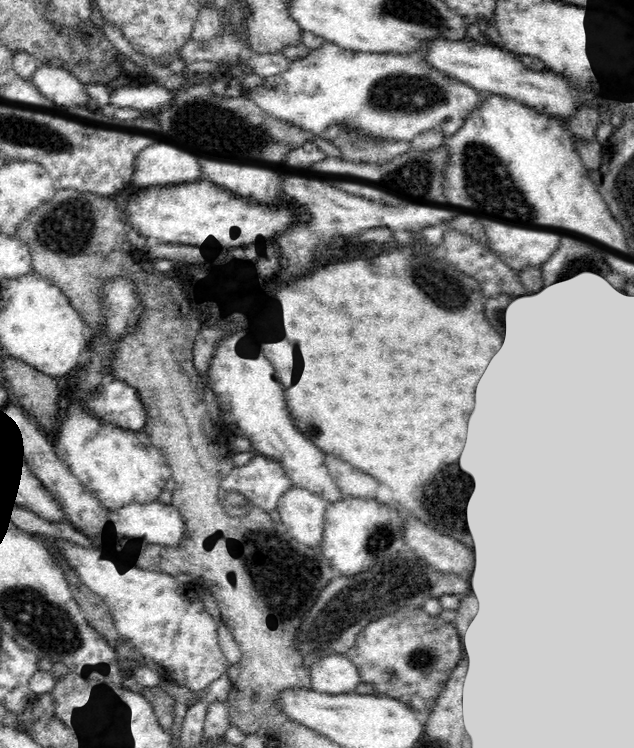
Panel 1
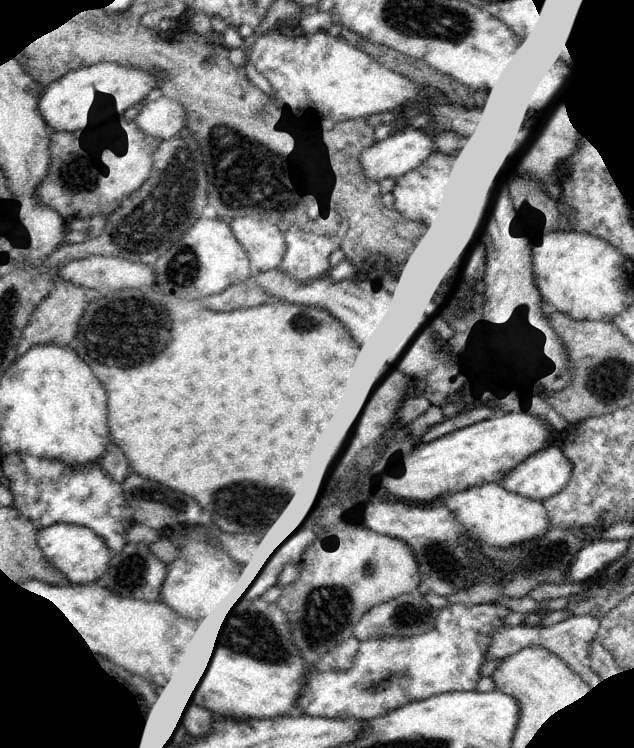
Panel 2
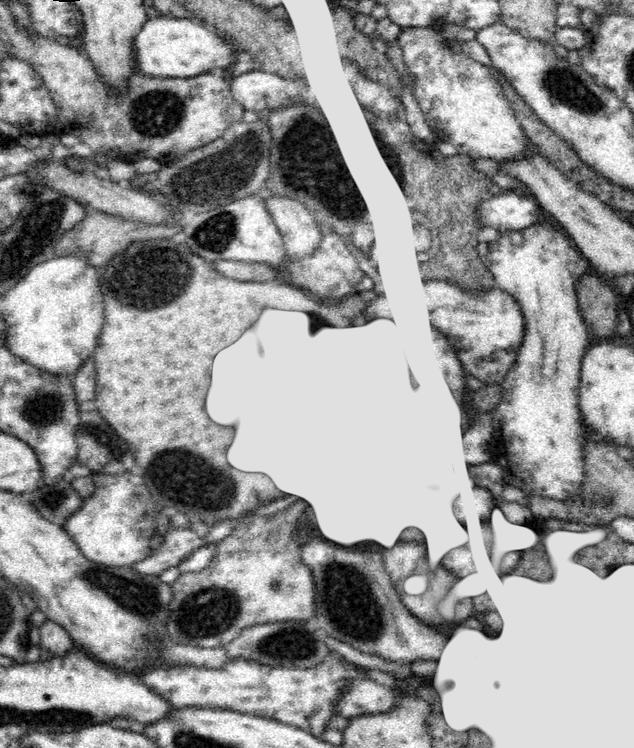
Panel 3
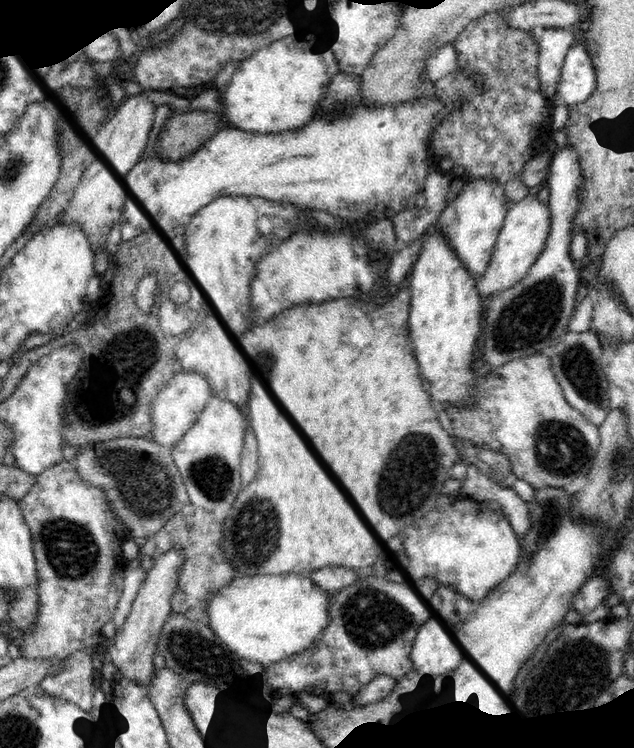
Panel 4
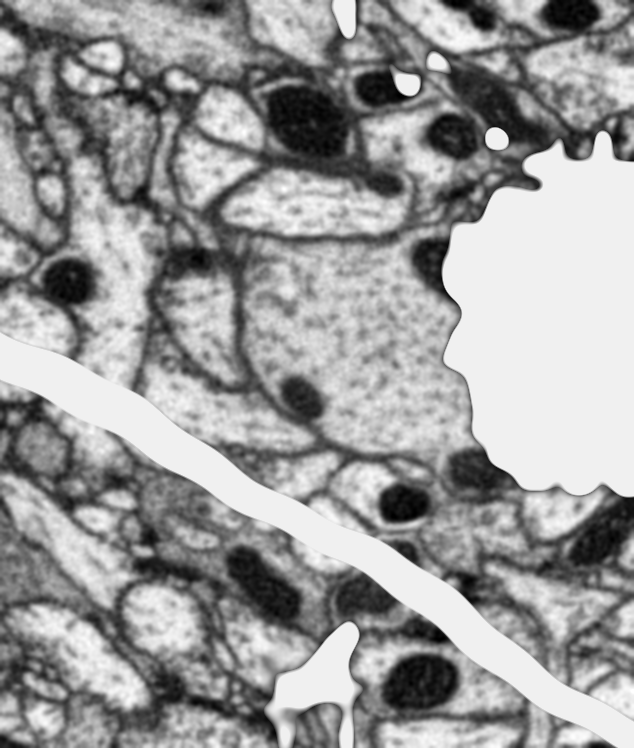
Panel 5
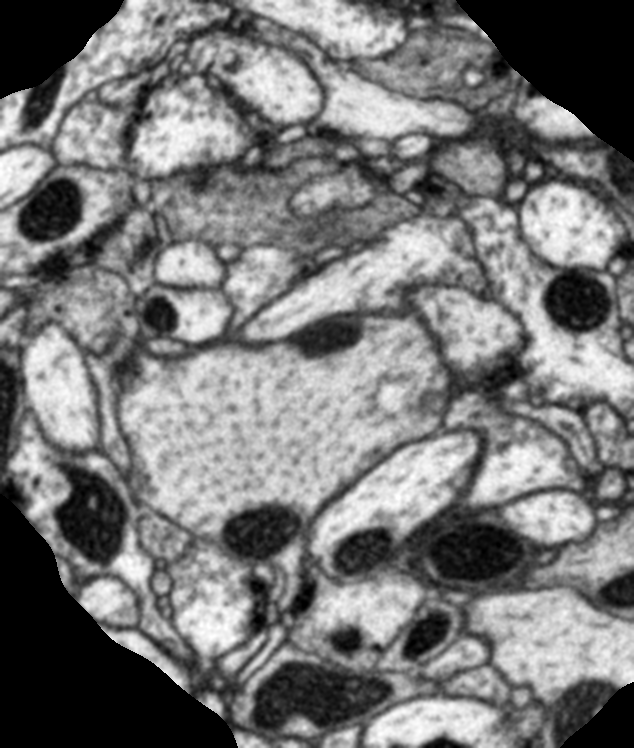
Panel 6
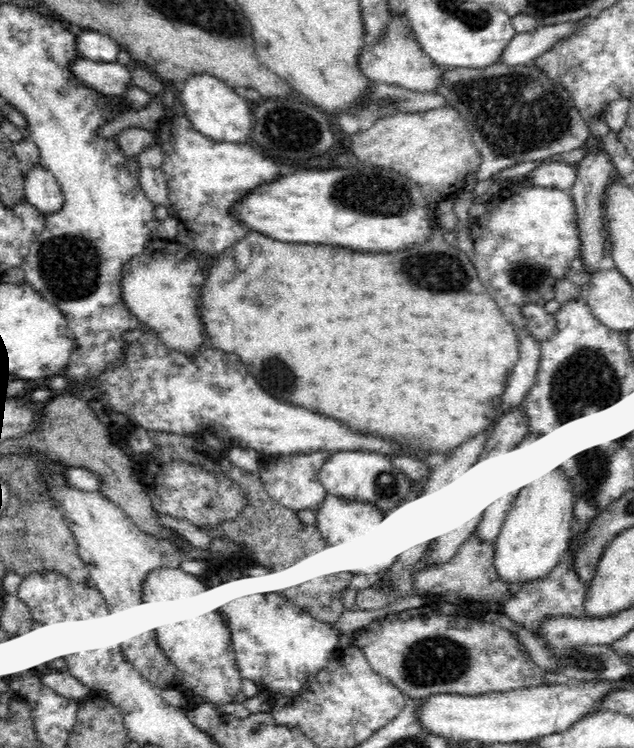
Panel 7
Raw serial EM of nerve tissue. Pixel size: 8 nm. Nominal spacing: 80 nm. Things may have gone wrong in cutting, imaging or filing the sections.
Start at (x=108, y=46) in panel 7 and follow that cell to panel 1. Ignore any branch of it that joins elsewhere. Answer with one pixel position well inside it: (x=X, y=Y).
(x=60, y=86)

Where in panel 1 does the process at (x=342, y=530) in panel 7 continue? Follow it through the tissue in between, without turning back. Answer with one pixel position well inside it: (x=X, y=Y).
(x=303, y=514)

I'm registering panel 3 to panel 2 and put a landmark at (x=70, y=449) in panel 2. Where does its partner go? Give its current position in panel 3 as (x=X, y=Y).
(x=49, y=366)

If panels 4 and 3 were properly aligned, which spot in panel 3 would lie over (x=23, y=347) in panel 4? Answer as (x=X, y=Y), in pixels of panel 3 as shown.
(x=404, y=72)

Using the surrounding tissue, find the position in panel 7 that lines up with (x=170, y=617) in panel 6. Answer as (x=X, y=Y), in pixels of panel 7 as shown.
(x=570, y=255)

